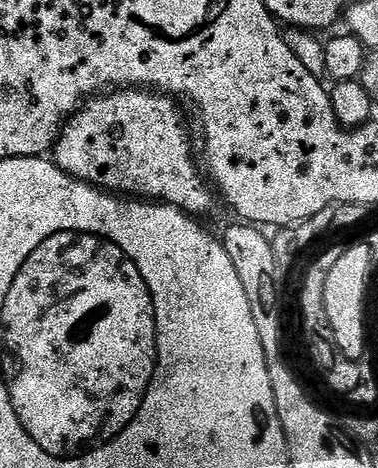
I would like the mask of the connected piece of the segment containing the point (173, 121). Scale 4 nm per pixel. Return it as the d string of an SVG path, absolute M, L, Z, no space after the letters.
M115 89L92 97L63 124L53 161L65 174L108 193L167 203L200 217L214 205L216 196L208 180L199 176L191 139L175 103L174 98L147 89Z

